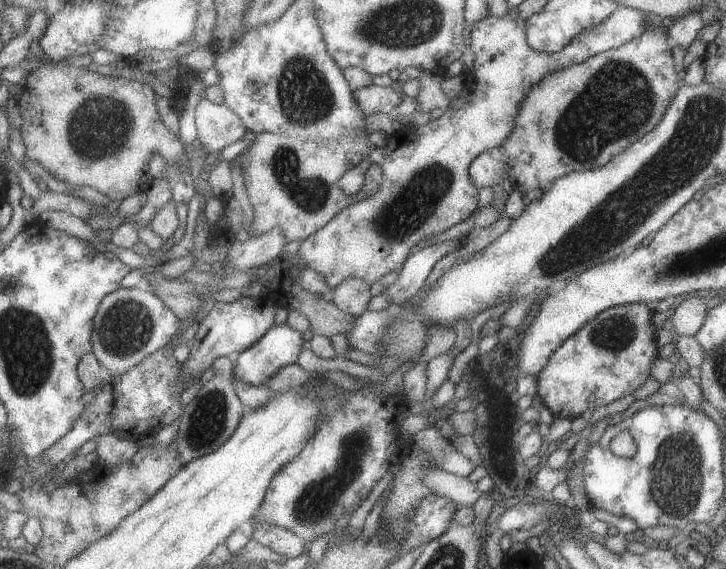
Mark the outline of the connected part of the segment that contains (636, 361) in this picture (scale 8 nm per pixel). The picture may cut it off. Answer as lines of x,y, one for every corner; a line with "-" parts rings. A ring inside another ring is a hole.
631,303
612,306
595,314
577,332
561,343
549,356
548,363
536,374
536,394
541,402
559,418
572,419
585,412
591,403
599,413
609,402
632,394
647,378
651,362
657,356
655,328
651,322
651,308
647,303

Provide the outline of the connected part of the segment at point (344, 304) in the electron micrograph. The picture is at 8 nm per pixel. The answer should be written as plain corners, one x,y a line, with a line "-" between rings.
349,278
334,289
334,303
343,312
353,316
362,315
371,302
371,285
361,278

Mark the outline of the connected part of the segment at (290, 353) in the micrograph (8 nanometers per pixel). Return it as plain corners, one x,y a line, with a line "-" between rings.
289,324
274,326
251,348
234,357
234,378
239,378
253,386
267,386
269,378
279,374
281,368
295,364
299,360
299,354
303,351
303,334
293,330

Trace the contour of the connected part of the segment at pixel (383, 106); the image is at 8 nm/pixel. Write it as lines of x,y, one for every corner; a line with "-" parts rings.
371,85
355,91
353,96
359,102
365,116
377,114
378,112
393,116
394,111
401,106
405,95
391,87
391,85
388,87

